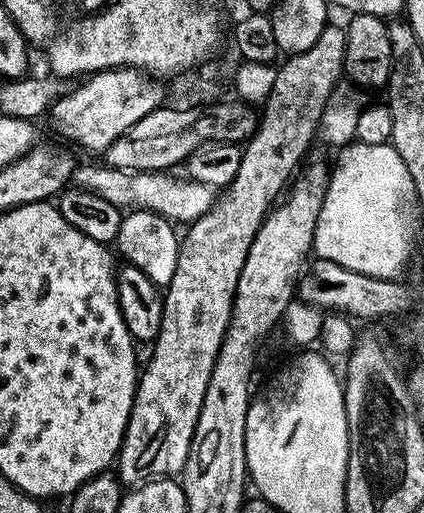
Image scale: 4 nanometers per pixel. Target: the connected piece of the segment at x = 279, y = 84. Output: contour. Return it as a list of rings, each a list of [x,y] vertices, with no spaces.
[[[328,23],[312,47],[301,53],[291,54],[287,58],[288,62],[277,68],[270,99],[264,101],[258,113],[256,129],[243,146],[244,154],[238,167],[238,175],[234,175],[234,179],[226,186],[210,211],[191,222],[185,228],[188,229],[185,233],[183,230],[178,251],[178,268],[174,270],[174,279],[170,279],[162,293],[162,327],[155,341],[151,342],[152,354],[148,357],[148,366],[139,370],[130,419],[124,432],[124,442],[120,444],[118,476],[125,486],[135,487],[146,481],[172,479],[183,474],[184,464],[190,455],[190,443],[198,427],[202,399],[206,399],[206,387],[210,383],[218,351],[232,318],[238,279],[242,275],[250,243],[254,243],[254,235],[262,227],[270,208],[281,196],[279,193],[283,189],[287,190],[290,182],[297,176],[312,140],[318,137],[324,108],[344,71],[345,55],[344,29]]]

